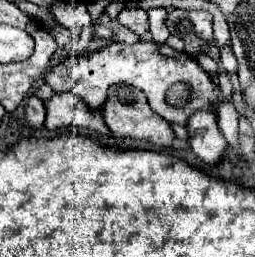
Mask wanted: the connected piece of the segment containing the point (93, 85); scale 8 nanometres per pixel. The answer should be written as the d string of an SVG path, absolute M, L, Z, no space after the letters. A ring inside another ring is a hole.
M136 42L136 44L108 44L102 50L92 52L88 58L86 56L74 56L74 58L64 58L60 64L50 68L46 74L46 82L52 86L54 92L74 92L78 94L92 110L98 110L104 100L106 100L106 90L112 84L130 84L130 86L141 90L148 98L150 108L156 108L160 116L164 116L170 124L182 124L186 126L186 120L190 112L196 108L216 108L220 98L232 98L232 82L226 72L220 74L220 86L216 86L210 80L210 74L204 72L196 60L192 58L172 58L160 54L160 44L156 42ZM186 82L188 88L192 88L190 98L186 100L184 106L172 104L166 100L166 92L178 84Z

